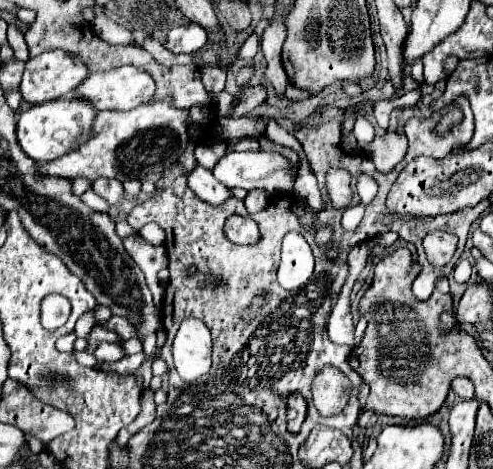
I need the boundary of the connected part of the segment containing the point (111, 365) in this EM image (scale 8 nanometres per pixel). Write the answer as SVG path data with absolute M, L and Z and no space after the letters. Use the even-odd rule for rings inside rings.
M140 352L140 354L132 354L132 356L124 356L116 362L98 362L94 368L96 370L102 370L102 372L112 372L112 374L132 374L142 362L146 360L146 354Z

